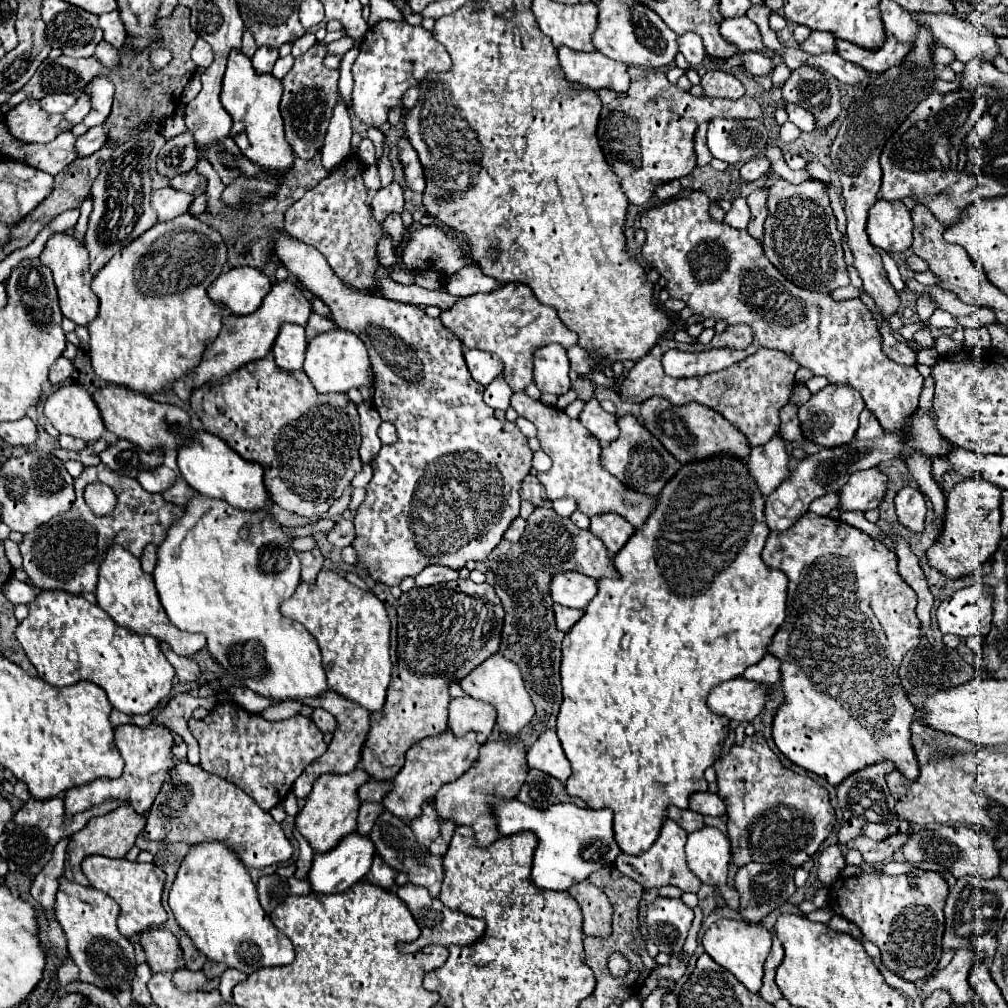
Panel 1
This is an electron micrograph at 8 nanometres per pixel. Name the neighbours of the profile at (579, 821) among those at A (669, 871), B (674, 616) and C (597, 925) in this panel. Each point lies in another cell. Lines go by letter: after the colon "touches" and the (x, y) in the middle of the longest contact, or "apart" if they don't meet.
A: touches (616, 857)
B: touches (613, 823)
C: touches (576, 884)

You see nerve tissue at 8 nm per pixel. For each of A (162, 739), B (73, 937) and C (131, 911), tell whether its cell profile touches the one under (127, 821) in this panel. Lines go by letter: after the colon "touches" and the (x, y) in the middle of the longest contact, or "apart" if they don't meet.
A: touches (134, 809)
B: touches (75, 881)
C: touches (95, 854)

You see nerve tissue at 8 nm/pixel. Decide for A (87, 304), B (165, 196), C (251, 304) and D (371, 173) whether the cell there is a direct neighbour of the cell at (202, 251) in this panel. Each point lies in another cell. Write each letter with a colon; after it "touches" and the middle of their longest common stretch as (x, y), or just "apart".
A: touches (98, 301)
B: touches (172, 218)
C: touches (211, 298)
D: apart

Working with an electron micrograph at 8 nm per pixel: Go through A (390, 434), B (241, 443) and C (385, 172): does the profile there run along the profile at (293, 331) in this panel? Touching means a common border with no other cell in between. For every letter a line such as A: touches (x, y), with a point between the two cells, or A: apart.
A: apart
B: touches (282, 368)
C: apart

